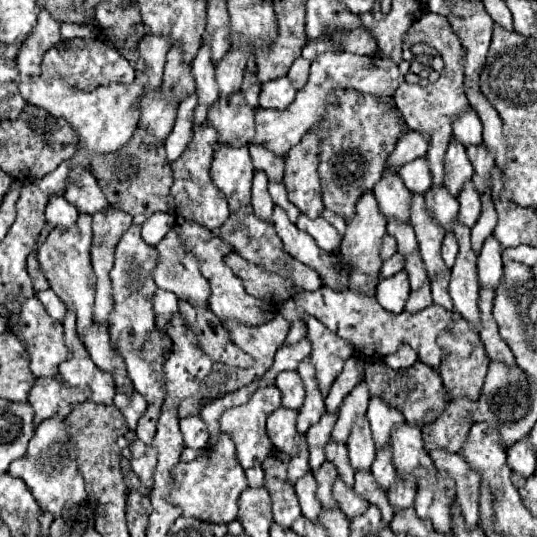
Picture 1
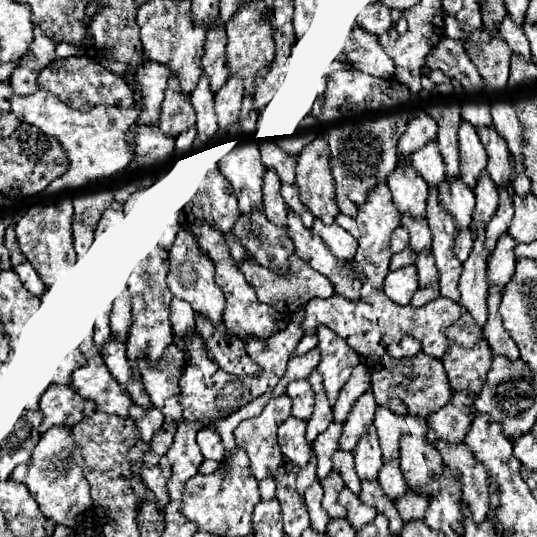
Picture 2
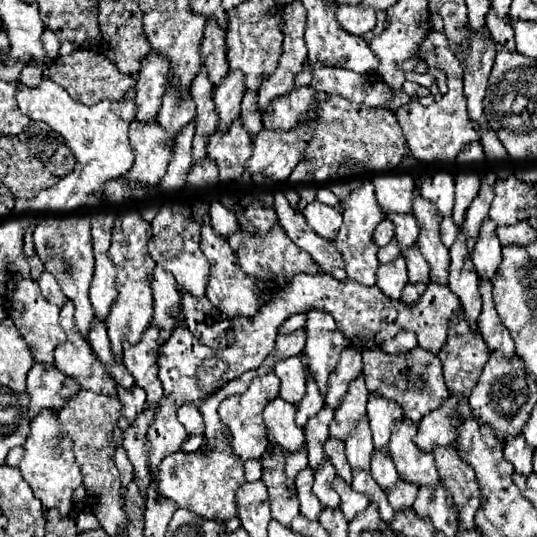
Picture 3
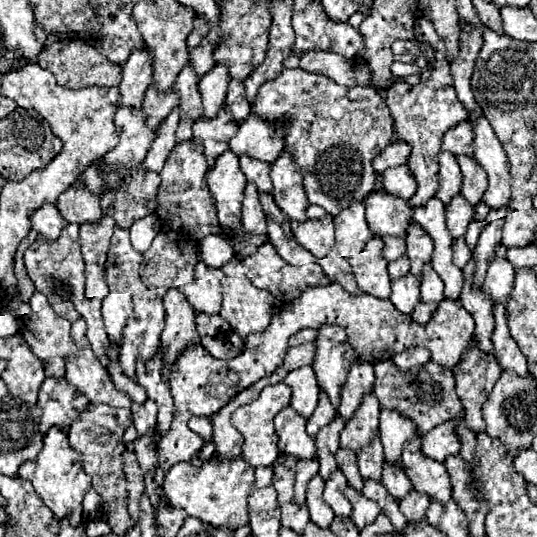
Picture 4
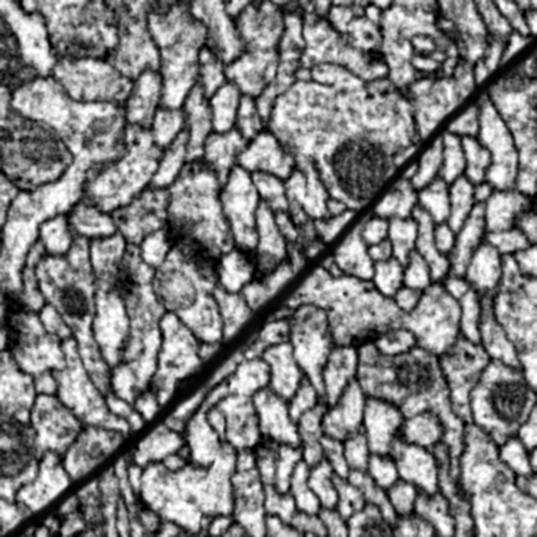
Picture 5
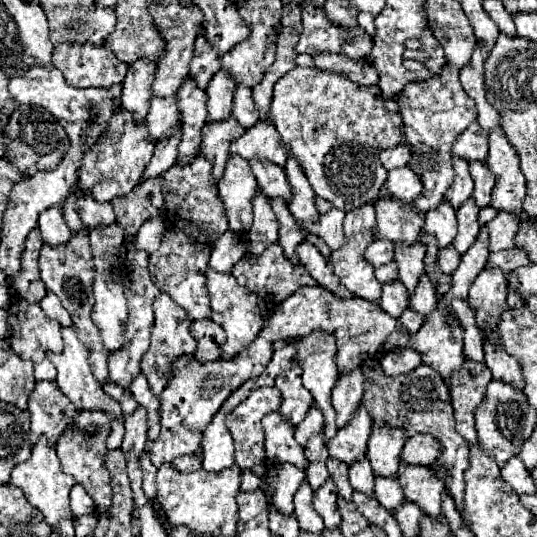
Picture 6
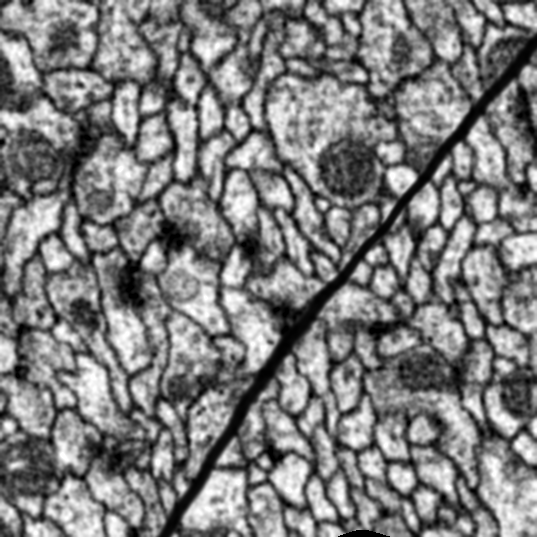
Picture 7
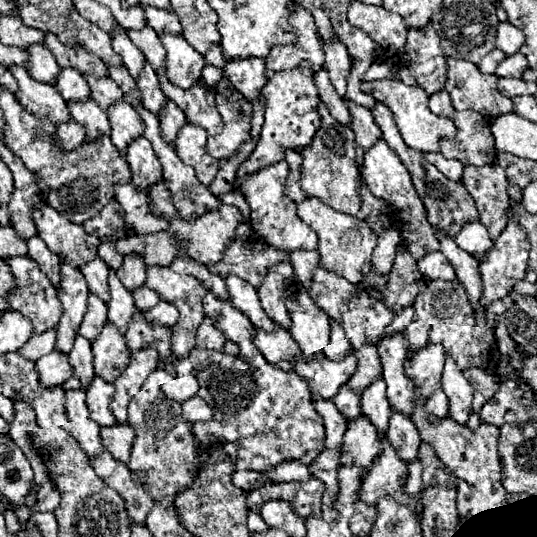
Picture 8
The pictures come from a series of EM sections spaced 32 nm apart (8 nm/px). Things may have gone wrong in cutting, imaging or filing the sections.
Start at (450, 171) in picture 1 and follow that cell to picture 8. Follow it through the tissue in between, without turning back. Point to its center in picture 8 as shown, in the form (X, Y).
(99, 395)

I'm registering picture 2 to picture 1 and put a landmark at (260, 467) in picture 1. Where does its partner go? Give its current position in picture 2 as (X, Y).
(272, 477)

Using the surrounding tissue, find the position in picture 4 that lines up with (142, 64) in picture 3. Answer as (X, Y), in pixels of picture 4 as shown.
(131, 53)

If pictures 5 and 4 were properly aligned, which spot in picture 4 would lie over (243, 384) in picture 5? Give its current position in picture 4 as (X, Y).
(264, 407)

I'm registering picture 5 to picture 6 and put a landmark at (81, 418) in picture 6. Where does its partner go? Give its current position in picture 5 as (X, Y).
(87, 437)

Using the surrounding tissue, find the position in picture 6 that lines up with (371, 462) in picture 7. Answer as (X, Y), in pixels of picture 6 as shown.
(361, 479)

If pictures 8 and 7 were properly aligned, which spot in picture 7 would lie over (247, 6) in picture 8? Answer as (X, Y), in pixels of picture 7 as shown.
(213, 520)

